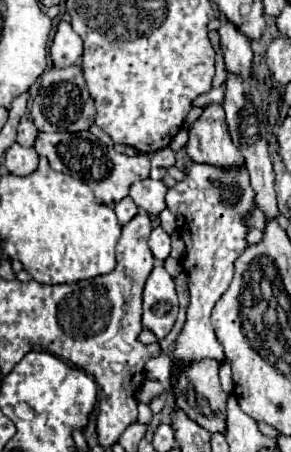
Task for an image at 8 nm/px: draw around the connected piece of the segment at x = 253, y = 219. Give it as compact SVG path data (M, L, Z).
M250 210L242 220L252 228L258 228L258 230L264 228L264 214L260 214L260 210Z

